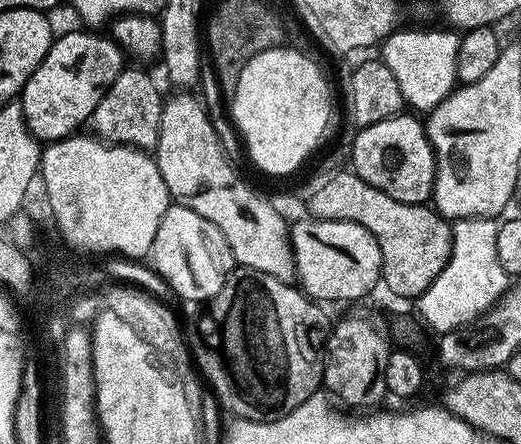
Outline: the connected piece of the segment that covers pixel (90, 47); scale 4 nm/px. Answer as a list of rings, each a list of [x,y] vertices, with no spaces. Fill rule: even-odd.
[[[90,28],[81,29],[70,30],[67,34],[59,33],[55,37],[48,48],[48,56],[40,60],[36,72],[32,72],[32,76],[24,84],[20,95],[27,128],[35,138],[46,144],[58,142],[62,138],[68,138],[71,134],[81,131],[85,127],[82,125],[85,122],[87,125],[93,119],[96,104],[104,100],[108,88],[112,88],[116,76],[120,76],[124,69],[124,63],[122,63],[124,51],[113,38]]]

